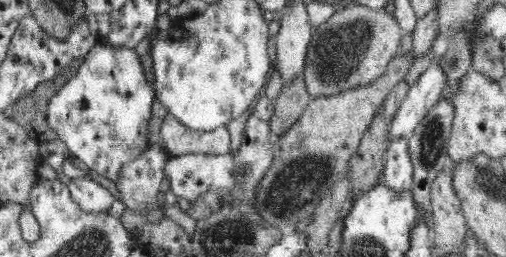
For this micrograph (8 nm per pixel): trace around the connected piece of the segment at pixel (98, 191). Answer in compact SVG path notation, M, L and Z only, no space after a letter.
M79 176L67 184L73 203L88 213L103 213L111 209L114 197L107 188L91 179Z

